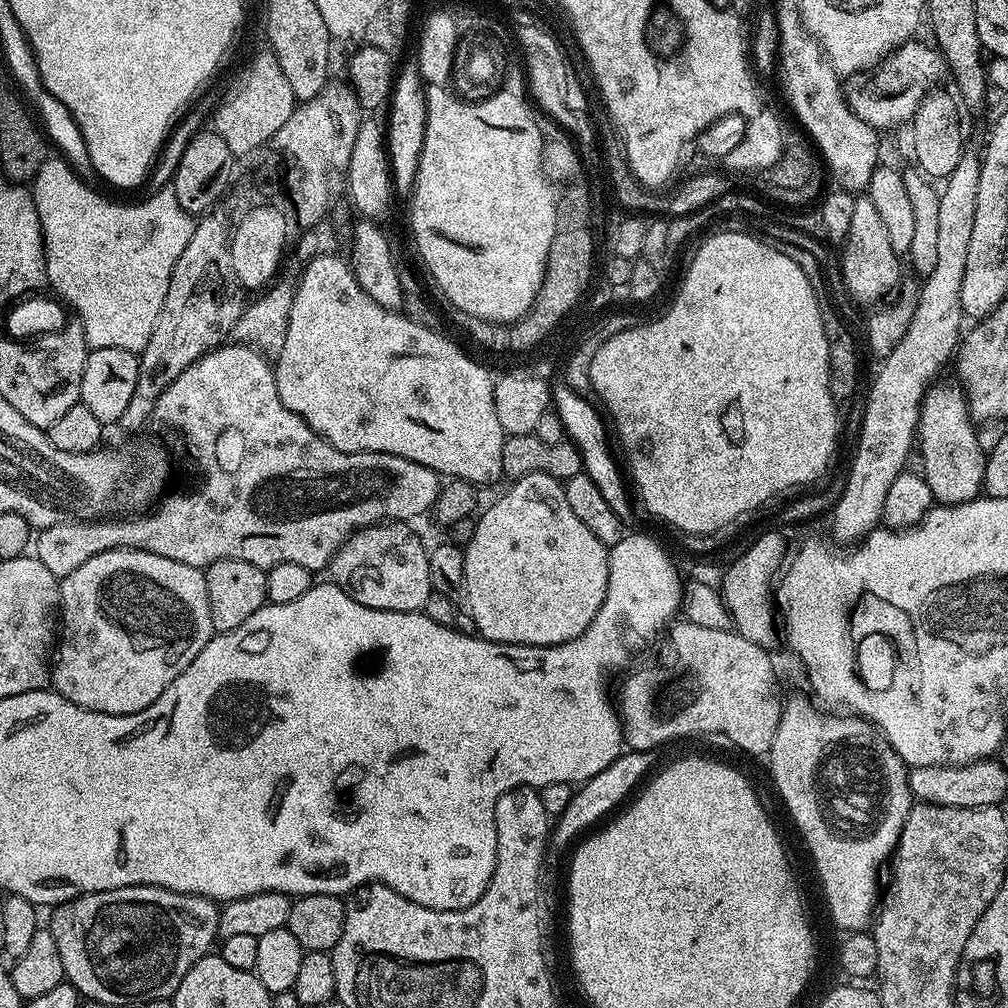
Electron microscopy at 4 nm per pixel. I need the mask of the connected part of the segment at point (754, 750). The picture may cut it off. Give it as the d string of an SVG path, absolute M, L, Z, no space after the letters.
M687 622L673 623L663 640L656 661L641 672L629 671L629 676L620 684L618 715L624 729L625 745L633 752L650 752L659 749L659 744L680 740L683 736L717 732L734 747L752 756L763 757L769 752L782 711L782 700L776 697L776 668L768 657L771 655L754 642L742 638L735 630L706 630Z

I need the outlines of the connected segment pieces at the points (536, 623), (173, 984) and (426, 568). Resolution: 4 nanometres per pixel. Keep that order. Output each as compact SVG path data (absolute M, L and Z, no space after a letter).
M526 474L525 476L513 479L512 484L484 513L479 513L480 521L476 524L476 529L472 532L468 544L464 548L466 558L466 594L468 603L466 611L472 615L472 620L476 623L475 631L483 639L493 640L499 644L529 644L539 648L549 648L555 644L565 644L574 638L578 638L594 622L594 614L602 606L606 598L606 586L608 585L608 554L609 549L594 534L590 534L588 527L574 515L574 510L566 503L564 485L561 481L550 478L550 474Z
M132 884L128 888L106 890L105 892L87 892L84 896L55 905L51 912L50 931L54 934L54 943L58 945L58 954L62 957L65 981L74 985L85 1001L97 1000L100 1004L114 1003L116 996L120 1000L129 1000L136 1006L142 1006L151 1000L169 999L178 990L182 978L186 978L190 966L194 966L194 962L198 962L213 951L220 931L220 908L217 901L207 900L205 896L191 896L189 892L175 892L169 888L158 888L150 884Z
M385 522L361 528L336 552L330 565L331 583L367 608L419 612L432 597L429 549L404 522Z

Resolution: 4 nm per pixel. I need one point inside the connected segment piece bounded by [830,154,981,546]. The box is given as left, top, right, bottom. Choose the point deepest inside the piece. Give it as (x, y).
(896, 397)

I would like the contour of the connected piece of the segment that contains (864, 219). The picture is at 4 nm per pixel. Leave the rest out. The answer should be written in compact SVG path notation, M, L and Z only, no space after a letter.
M867 194L856 196L848 238L843 248L842 276L849 294L856 301L862 304L873 303L872 305L875 305L891 293L890 288L895 289L899 285L902 278L899 262L901 259L893 250L893 246L890 245L886 226L883 225L873 200Z

